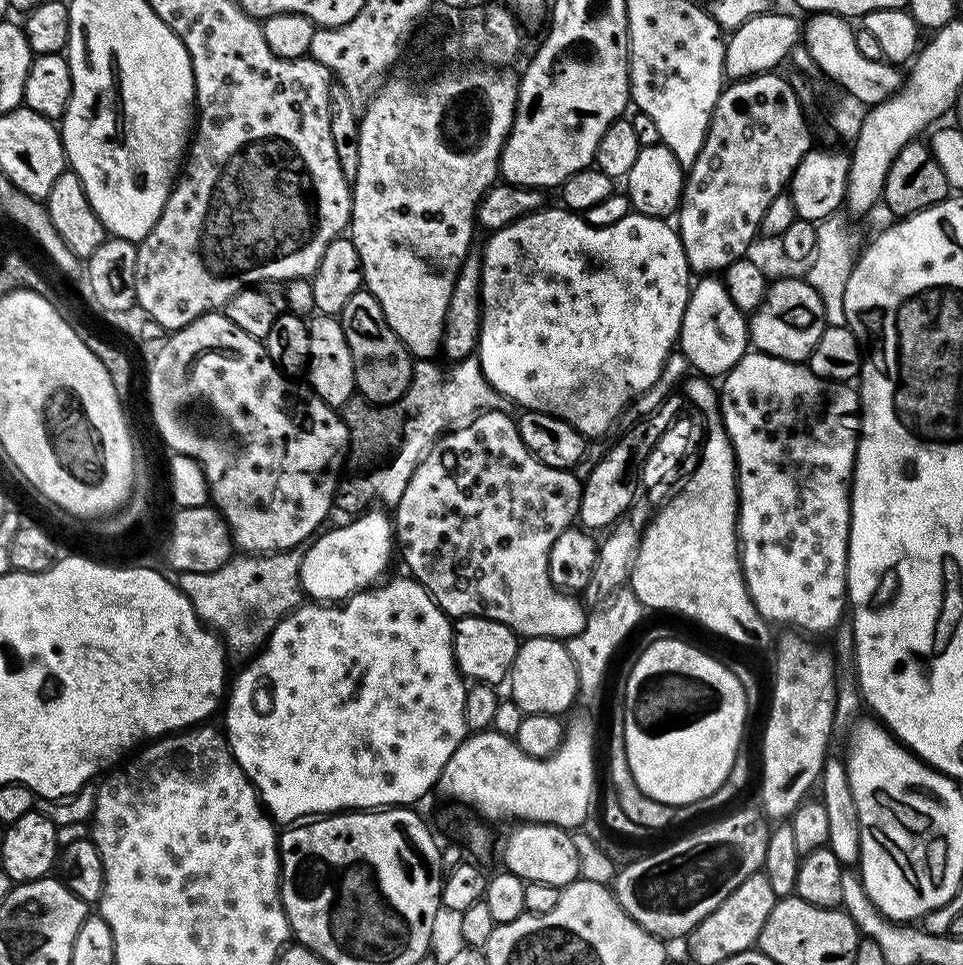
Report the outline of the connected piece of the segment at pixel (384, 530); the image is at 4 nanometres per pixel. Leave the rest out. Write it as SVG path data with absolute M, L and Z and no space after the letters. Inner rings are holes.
M369 509L361 513L360 518L348 524L338 526L324 533L306 552L300 560L300 585L301 589L318 602L340 602L356 592L364 591L371 587L386 568L390 554L394 552L394 524L391 517L378 511Z

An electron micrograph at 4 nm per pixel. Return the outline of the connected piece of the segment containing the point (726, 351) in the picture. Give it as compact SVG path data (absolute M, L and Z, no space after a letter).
M708 274L691 285L688 293L688 305L682 314L682 326L678 348L696 367L695 371L705 378L723 377L750 348L748 335L749 317L734 306L734 298L730 298L728 287L723 279Z

